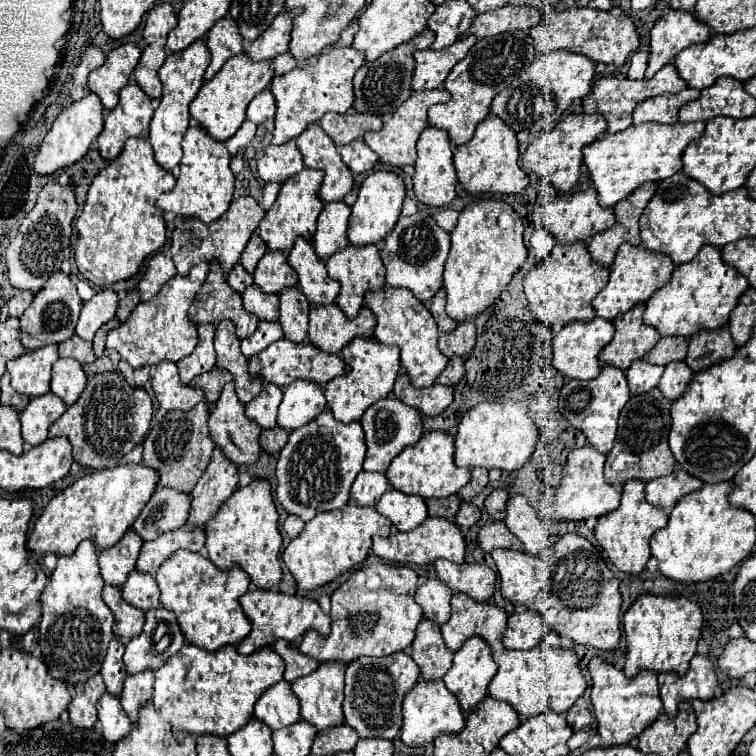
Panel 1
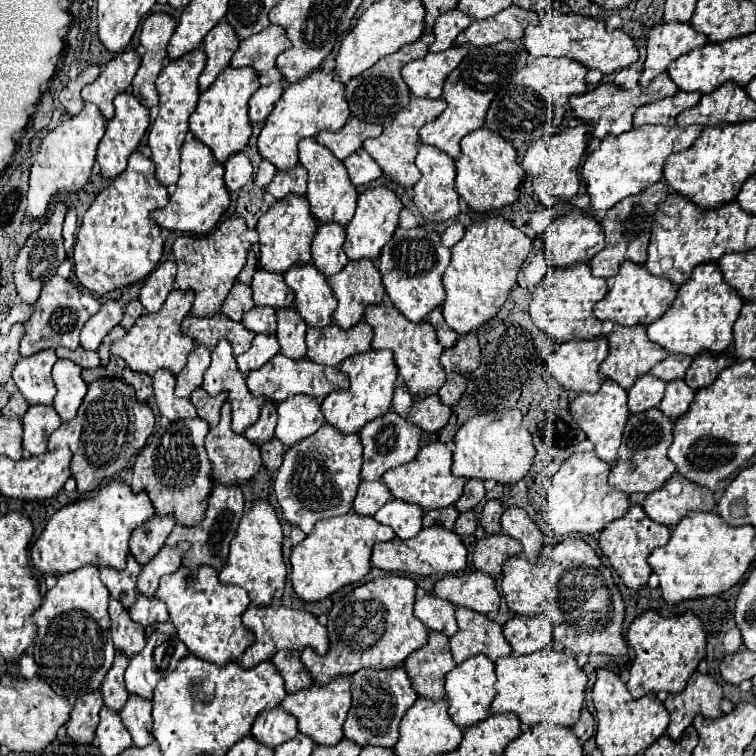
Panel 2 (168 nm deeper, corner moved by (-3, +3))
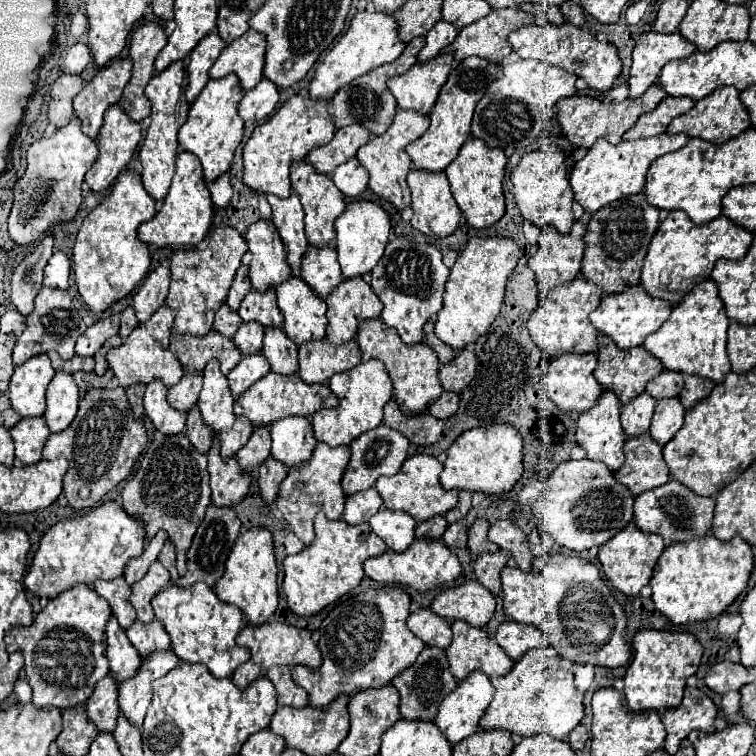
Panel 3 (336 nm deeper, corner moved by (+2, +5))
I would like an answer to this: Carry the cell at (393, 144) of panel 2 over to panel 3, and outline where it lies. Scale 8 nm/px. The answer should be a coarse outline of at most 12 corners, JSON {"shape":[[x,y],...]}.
{"shape":[[398,111],[390,129],[358,149],[368,187],[396,209],[410,205],[406,145],[428,117]]}

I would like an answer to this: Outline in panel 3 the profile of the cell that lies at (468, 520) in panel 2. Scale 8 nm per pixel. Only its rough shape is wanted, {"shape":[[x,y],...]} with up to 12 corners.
{"shape":[[462,523],[448,525],[442,541],[452,551],[464,549],[468,541]]}

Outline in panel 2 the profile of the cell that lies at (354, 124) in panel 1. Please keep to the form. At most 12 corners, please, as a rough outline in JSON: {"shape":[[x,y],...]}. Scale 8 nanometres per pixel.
{"shape":[[351,117],[343,129],[323,131],[317,141],[345,159],[369,137],[379,137],[381,125]]}

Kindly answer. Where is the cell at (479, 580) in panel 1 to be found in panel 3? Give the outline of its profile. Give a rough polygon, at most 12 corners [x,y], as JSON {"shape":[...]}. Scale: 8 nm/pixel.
{"shape":[[472,579],[440,593],[430,609],[482,629],[494,595]]}

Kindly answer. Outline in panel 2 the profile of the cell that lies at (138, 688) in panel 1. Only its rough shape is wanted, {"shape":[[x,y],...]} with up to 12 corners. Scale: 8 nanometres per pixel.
{"shape":[[129,695],[121,709],[133,745],[145,747],[151,735],[151,701]]}

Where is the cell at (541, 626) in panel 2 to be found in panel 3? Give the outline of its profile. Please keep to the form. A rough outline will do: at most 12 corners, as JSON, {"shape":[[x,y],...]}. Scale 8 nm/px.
{"shape":[[506,621],[496,643],[518,661],[528,649],[544,647],[546,639],[534,625]]}

